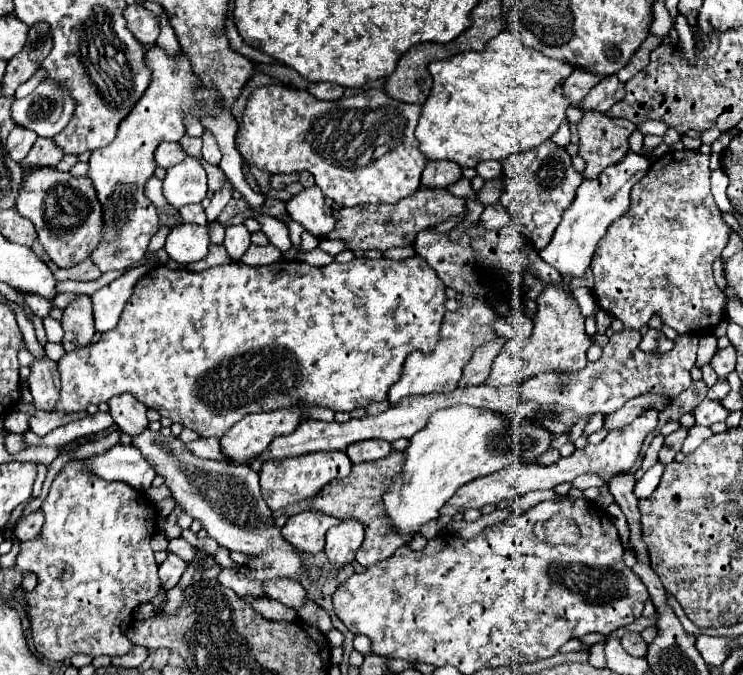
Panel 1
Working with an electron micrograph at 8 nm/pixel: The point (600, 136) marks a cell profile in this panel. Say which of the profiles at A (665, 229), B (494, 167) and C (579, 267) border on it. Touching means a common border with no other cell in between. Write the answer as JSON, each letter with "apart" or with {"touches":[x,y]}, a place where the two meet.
{"A":"apart","B":"apart","C":{"touches":[607,167]}}

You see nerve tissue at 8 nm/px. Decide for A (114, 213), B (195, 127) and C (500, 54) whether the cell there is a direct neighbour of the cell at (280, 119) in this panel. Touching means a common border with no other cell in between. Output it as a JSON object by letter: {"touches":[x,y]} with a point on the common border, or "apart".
{"A":{"touches":[235,144]},"B":"apart","C":{"touches":[416,136]}}

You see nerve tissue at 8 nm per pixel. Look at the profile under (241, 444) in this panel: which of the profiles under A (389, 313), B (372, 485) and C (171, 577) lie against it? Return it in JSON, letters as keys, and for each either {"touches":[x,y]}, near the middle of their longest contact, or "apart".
{"A":{"touches":[260,412]},"B":"apart","C":"apart"}

